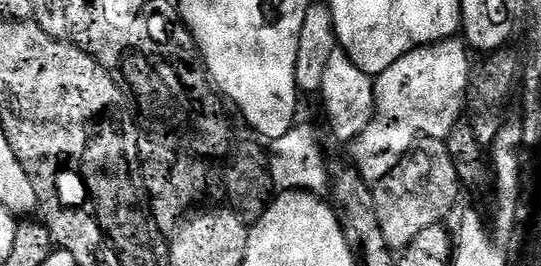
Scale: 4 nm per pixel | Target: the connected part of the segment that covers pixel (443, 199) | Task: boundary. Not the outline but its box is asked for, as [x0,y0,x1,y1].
[373,136,461,250]

